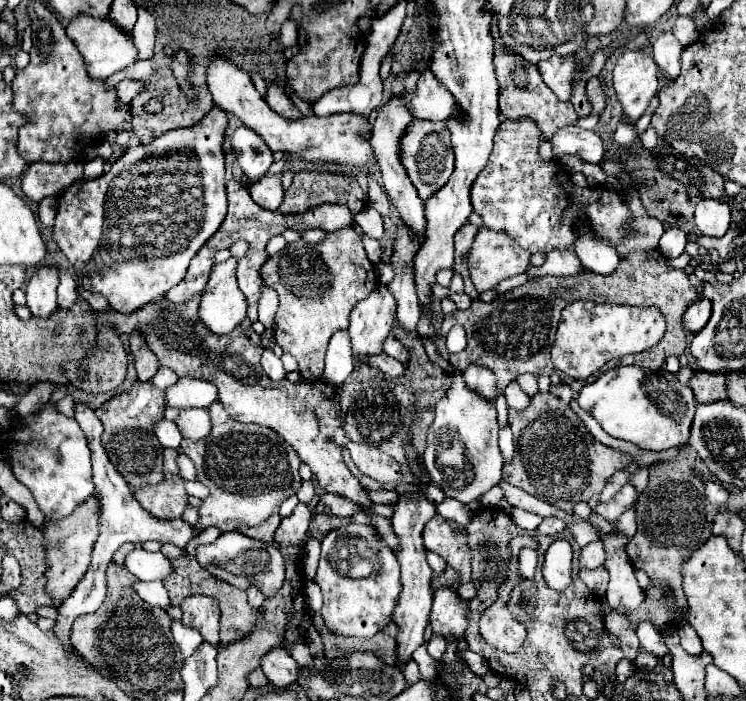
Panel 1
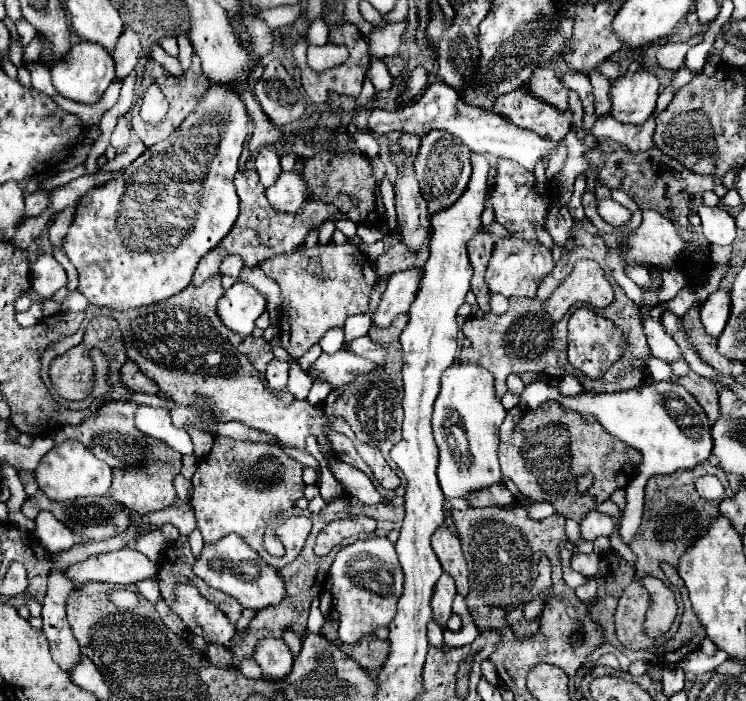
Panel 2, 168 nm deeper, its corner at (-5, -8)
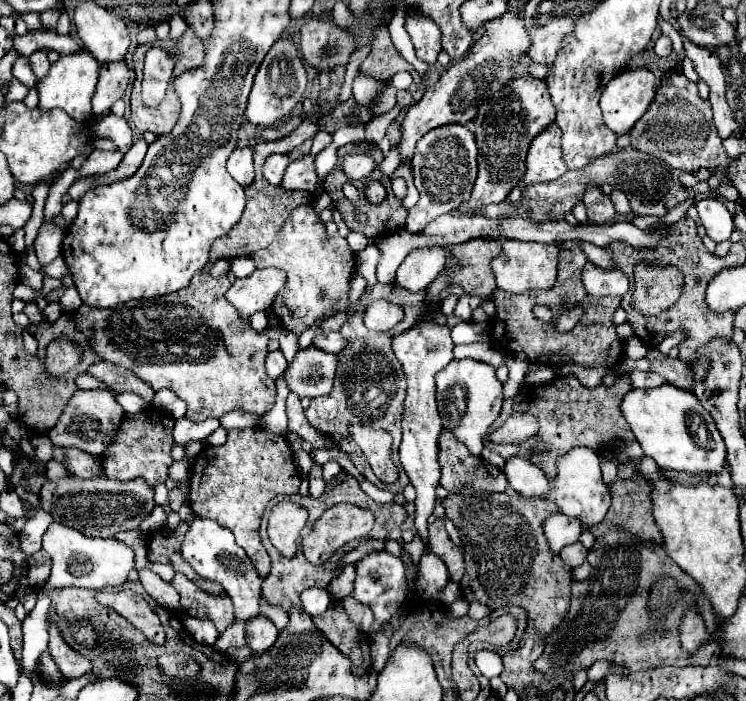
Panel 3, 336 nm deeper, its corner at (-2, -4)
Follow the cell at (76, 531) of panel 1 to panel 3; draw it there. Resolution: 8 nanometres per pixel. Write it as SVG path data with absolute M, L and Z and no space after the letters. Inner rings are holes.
M51 626L51 630L49 630L49 654L53 656L61 674L67 680L91 674L91 662L85 656L71 650L55 626Z

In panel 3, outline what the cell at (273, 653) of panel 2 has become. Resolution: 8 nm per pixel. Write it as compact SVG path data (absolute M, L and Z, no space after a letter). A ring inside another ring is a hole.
M259 614L259 616L251 618L251 620L247 620L245 640L247 640L247 644L251 646L253 652L261 654L261 652L269 650L275 644L277 636L279 636L279 630L275 628L275 624L269 618Z

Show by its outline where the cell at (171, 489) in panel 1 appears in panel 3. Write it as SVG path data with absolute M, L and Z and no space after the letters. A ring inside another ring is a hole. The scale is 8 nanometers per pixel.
M157 408L141 410L139 414L125 414L121 430L115 434L115 440L107 446L107 450L101 456L103 472L109 478L117 480L133 480L137 476L143 476L149 486L157 486L165 482L169 466L171 466L171 446L173 446L173 434L171 434L171 416Z

